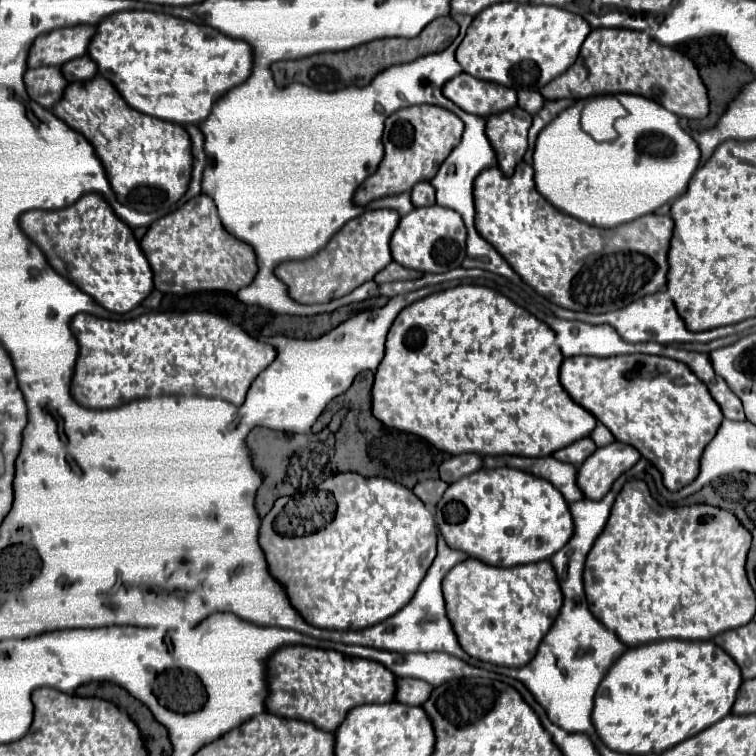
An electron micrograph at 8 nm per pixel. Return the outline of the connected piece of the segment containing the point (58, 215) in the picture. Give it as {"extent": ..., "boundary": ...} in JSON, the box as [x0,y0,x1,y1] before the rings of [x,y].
{"extent":[19,193,153,313],"boundary":[[[97,193],[83,195],[77,203],[57,211],[27,211],[19,217],[19,225],[23,227],[23,233],[43,251],[47,263],[61,277],[69,279],[77,289],[87,293],[107,311],[127,313],[153,291],[153,273],[137,239],[133,237],[131,229],[119,217],[115,217],[109,203]]]}

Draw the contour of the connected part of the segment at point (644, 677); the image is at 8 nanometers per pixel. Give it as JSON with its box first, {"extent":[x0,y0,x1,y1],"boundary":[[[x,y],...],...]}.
{"extent":[591,641,741,755],"boundary":[[[655,641],[627,649],[611,665],[595,693],[591,721],[597,735],[609,749],[629,755],[647,755],[651,751],[659,755],[729,715],[739,685],[741,671],[737,669],[737,665],[733,665],[733,659],[723,649],[717,649],[713,641]]]}

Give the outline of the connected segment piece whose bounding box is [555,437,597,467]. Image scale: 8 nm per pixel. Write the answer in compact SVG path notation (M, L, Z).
M583 437L583 439L579 439L579 441L567 445L565 449L557 451L555 457L557 457L559 461L565 461L565 463L569 461L571 465L579 467L579 465L581 465L581 463L583 463L595 449L597 449L597 447L593 445L593 441L591 441L589 437Z

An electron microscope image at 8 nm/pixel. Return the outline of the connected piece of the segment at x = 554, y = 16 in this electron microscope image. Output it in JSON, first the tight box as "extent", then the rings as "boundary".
{"extent":[455,1,589,91],"boundary":[[[511,1],[495,3],[473,19],[455,55],[463,71],[477,79],[513,89],[539,91],[573,65],[589,31],[589,25],[581,17],[559,7]]]}

